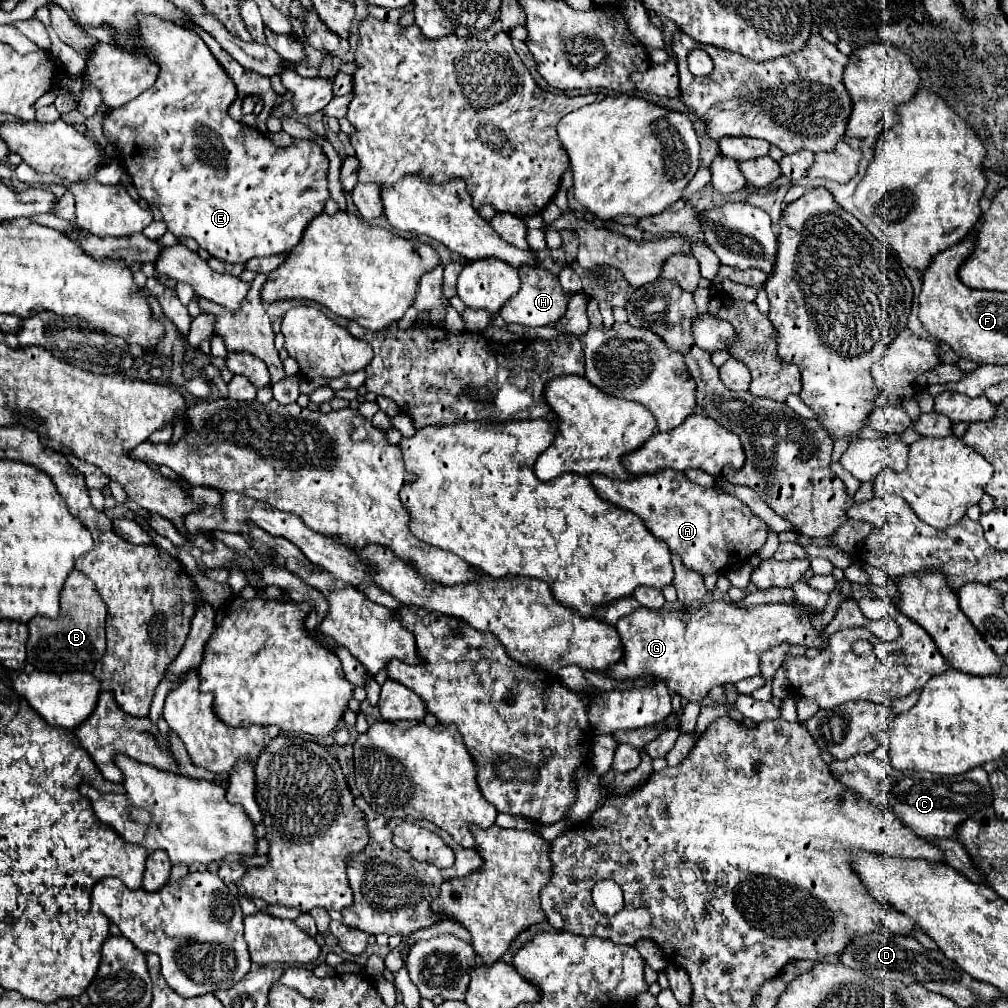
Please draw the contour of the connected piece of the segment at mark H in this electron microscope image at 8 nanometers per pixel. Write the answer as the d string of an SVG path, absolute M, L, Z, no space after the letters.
M522 265L518 271L520 271L522 287L510 301L504 303L504 307L500 309L500 317L506 323L516 323L516 325L526 325L526 327L542 327L542 325L556 323L566 313L566 305L572 293L564 293L558 277L554 277L544 267Z

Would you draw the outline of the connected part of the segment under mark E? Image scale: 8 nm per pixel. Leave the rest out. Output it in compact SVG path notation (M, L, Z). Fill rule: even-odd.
M136 13L136 19L138 19L138 29L136 31L124 33L124 31L112 29L110 35L116 39L116 43L122 51L138 53L138 55L154 55L152 61L158 65L160 73L158 73L158 79L152 85L152 89L144 91L136 101L130 101L130 103L126 103L118 109L112 109L104 117L104 135L110 143L116 145L118 155L122 159L122 165L126 167L126 173L130 175L134 187L138 189L138 195L142 199L146 199L150 205L156 205L162 211L164 221L168 225L168 231L172 231L176 237L196 239L196 243L202 249L206 249L212 257L228 261L228 263L246 263L252 257L280 255L280 253L286 253L292 247L296 247L296 243L300 241L300 233L304 231L304 225L308 225L308 221L312 221L312 217L316 217L324 211L324 203L328 199L328 157L322 151L322 147L312 143L312 141L306 141L306 139L294 139L294 143L290 147L276 147L260 131L234 121L228 115L228 107L238 97L238 89L236 89L234 81L228 77L228 73L224 71L224 67L214 59L210 49L204 45L204 41L198 35L194 35L192 31L186 31L186 29L182 29L182 27L170 23L170 21L164 21L162 17L156 17L156 15Z

